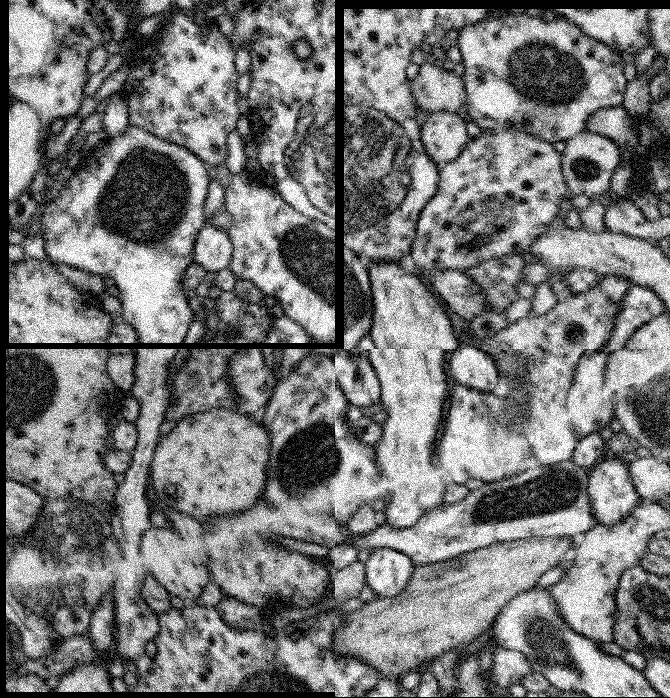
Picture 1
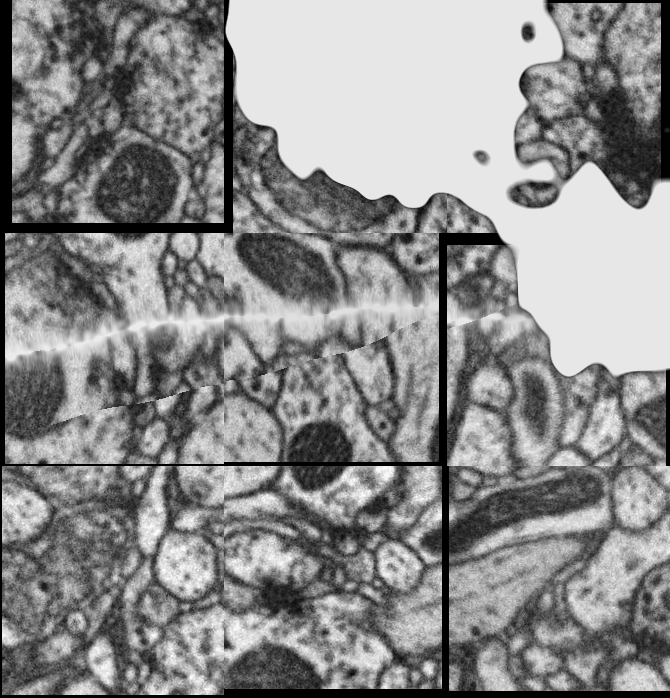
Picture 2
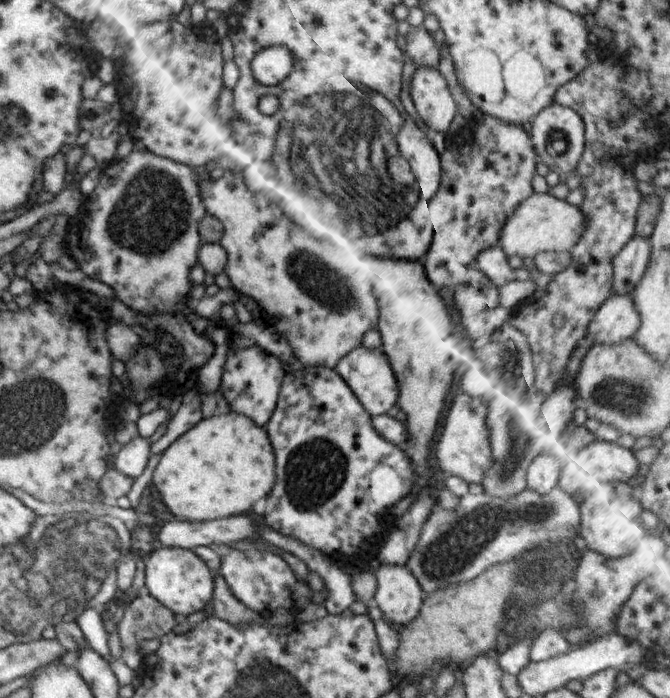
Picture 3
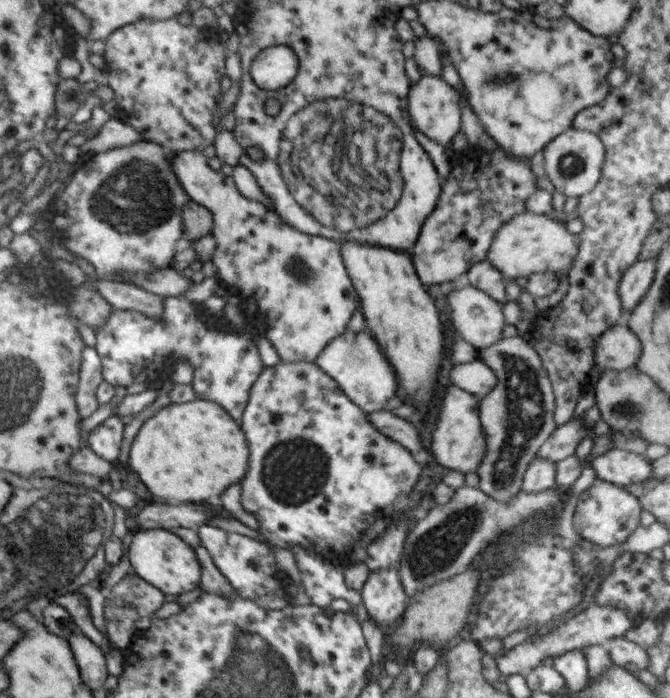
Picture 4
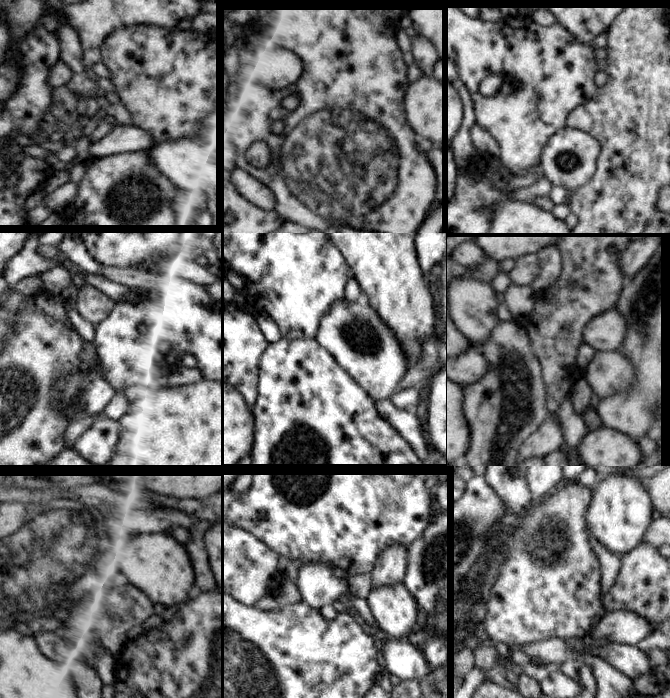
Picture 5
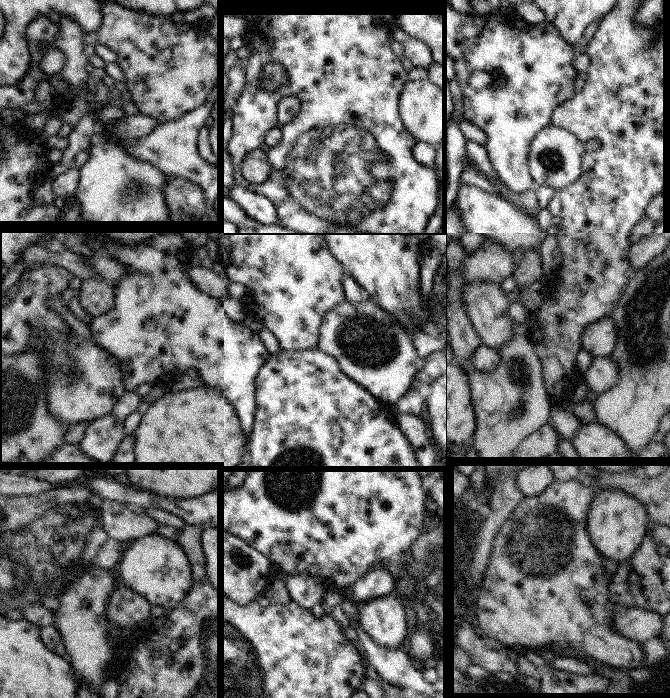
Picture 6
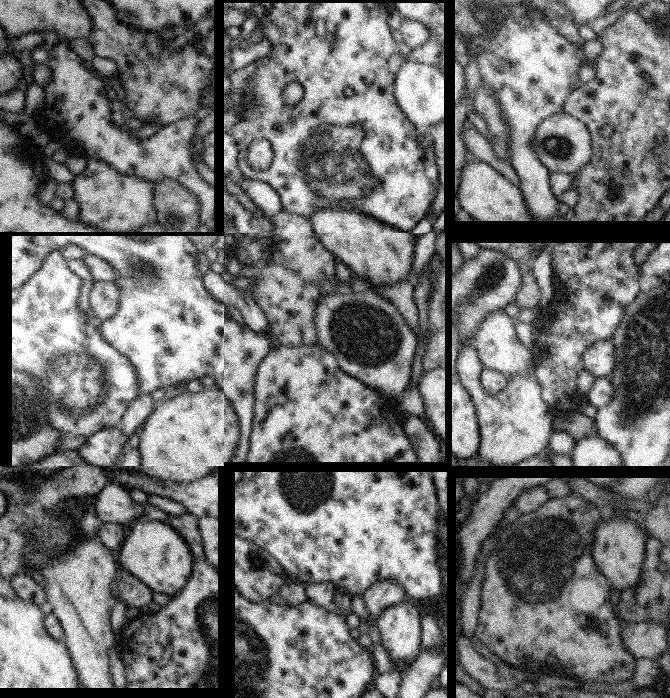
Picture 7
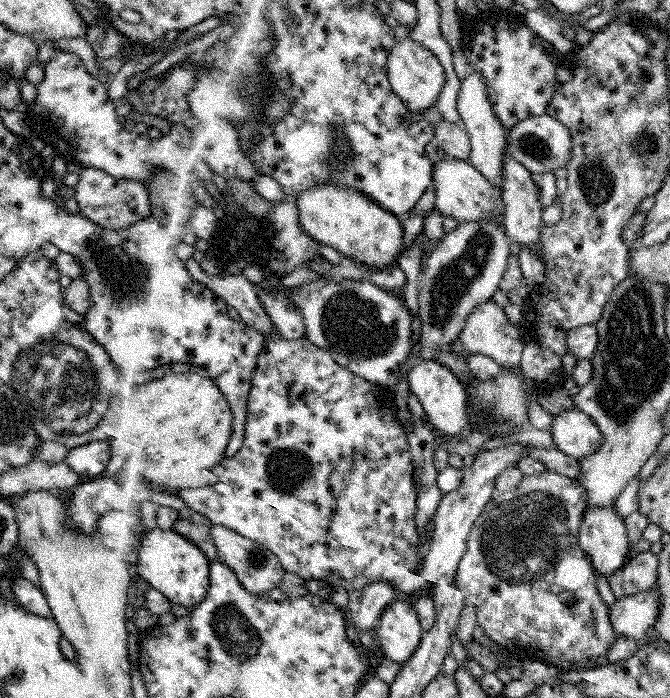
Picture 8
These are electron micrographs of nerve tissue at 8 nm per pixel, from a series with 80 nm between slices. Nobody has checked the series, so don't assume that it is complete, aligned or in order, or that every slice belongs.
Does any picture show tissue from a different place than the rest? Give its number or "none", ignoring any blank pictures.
none

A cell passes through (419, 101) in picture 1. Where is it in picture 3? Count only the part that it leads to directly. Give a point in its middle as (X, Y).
(421, 49)

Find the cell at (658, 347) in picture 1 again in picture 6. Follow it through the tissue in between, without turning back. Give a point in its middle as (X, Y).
(599, 339)

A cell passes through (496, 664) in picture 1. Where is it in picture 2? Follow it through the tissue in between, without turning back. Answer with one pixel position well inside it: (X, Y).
(540, 661)

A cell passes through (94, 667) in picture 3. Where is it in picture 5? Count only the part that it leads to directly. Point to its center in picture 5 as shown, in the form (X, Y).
(89, 684)

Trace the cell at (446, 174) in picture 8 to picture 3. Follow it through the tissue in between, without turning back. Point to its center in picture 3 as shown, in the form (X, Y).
(541, 223)

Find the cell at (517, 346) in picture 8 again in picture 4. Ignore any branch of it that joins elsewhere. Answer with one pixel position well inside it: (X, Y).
(477, 317)

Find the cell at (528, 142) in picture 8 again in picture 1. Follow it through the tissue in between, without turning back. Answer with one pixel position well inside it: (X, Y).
(591, 157)

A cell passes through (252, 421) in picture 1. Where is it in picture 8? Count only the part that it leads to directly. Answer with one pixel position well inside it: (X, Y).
(178, 427)

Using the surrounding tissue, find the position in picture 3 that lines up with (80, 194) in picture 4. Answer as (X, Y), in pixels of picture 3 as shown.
(98, 216)

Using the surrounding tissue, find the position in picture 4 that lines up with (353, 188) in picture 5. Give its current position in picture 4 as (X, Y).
(356, 190)

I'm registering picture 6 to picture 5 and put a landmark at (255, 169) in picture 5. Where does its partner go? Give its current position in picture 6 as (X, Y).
(252, 181)

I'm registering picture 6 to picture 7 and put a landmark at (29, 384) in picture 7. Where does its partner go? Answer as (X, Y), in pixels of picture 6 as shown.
(20, 377)

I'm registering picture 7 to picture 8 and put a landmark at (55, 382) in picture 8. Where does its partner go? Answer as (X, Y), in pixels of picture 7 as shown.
(76, 384)

